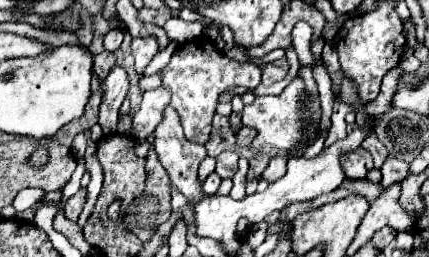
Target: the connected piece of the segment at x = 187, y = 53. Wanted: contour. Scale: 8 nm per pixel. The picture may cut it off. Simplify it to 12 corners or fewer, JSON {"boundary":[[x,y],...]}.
{"boundary":[[207,36],[163,70],[185,138],[205,144],[221,92],[261,82]]}

